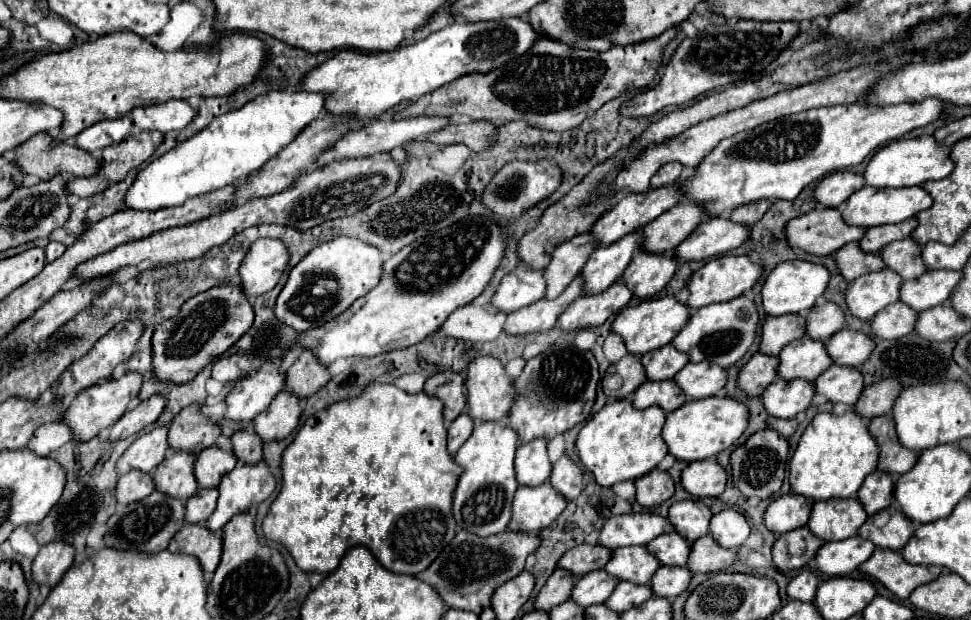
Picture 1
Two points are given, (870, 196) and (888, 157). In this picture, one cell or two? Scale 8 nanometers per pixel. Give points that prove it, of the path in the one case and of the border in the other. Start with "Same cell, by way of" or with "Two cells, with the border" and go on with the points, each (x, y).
Two cells, with the border (867, 186), (881, 187), (882, 189), (892, 187), (900, 188), (911, 186), (923, 186)

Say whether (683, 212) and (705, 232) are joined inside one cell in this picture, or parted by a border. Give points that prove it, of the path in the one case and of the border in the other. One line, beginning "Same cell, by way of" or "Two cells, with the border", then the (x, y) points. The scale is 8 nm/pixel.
Two cells, with the border (674, 252), (676, 247), (684, 239), (687, 239), (700, 223), (705, 221), (707, 216)

